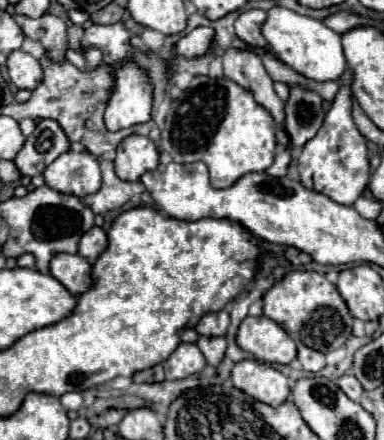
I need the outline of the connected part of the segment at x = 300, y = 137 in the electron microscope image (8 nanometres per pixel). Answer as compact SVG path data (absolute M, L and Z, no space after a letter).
M291 86L291 96L285 102L285 128L291 136L291 144L295 150L303 148L307 140L311 140L323 124L325 110L321 106L323 98L317 92L303 90L299 86Z

